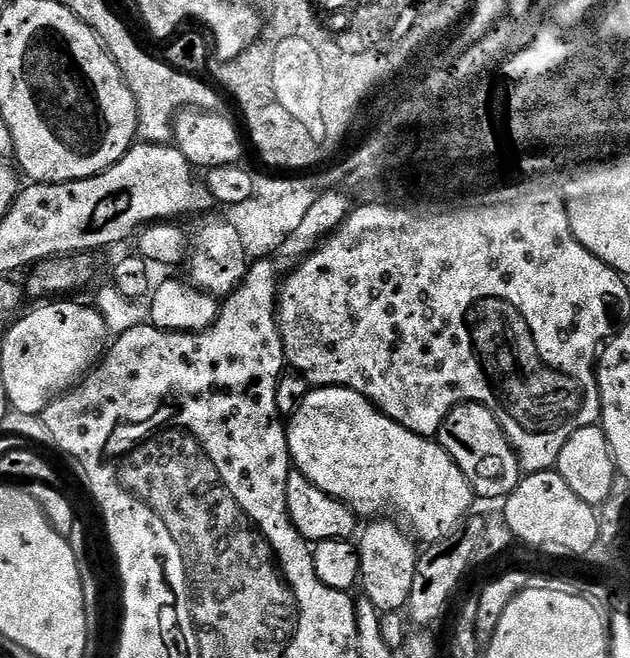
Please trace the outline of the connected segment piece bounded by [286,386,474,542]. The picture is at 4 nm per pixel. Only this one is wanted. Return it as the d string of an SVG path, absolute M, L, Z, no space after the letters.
M313 387L287 421L286 431L288 453L292 455L295 471L310 478L310 482L326 494L348 505L357 517L376 518L387 513L384 512L387 508L393 508L412 523L411 531L421 541L435 542L452 535L473 511L474 493L470 482L448 451L435 439L406 430L354 390Z

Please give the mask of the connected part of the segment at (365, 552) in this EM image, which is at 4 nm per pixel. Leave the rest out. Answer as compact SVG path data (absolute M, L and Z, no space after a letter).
M388 518L373 519L369 523L372 525L365 532L363 529L358 536L359 587L364 588L363 595L370 602L374 602L381 614L401 611L409 603L418 559L417 541L407 531L404 533L394 521L384 519Z

